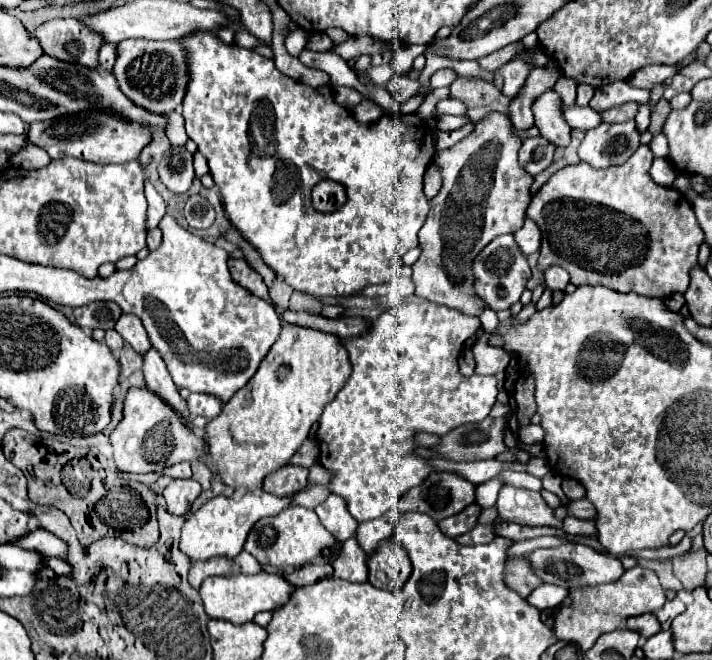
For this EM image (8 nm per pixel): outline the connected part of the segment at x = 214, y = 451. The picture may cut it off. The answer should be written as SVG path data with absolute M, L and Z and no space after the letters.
M284 321L278 341L272 345L272 351L268 351L268 355L264 357L264 363L260 363L256 375L250 379L250 383L236 391L234 399L230 399L222 407L220 415L206 425L210 447L208 455L210 463L218 469L218 477L232 489L246 487L248 491L254 491L262 487L262 479L268 473L284 467L296 453L296 449L308 439L312 423L320 419L322 409L336 397L336 391L340 391L340 387L348 381L350 373L352 365L348 359L348 351L338 335L322 333L318 329L292 325Z

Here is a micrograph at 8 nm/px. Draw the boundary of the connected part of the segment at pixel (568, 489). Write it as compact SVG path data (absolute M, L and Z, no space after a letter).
M563 477L562 490L570 500L580 499L586 496L586 490L584 486L576 481L576 479L570 479L570 477Z

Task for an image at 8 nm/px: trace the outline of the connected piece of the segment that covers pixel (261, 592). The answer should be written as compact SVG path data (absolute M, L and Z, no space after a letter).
M258 573L258 575L232 575L232 577L208 577L200 587L200 597L204 601L204 609L212 619L226 619L232 623L252 621L260 611L276 611L284 603L288 603L292 595L292 585L282 575Z

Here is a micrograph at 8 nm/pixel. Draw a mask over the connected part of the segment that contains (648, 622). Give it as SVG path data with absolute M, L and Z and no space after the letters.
M640 615L640 617L628 619L628 629L634 629L636 633L640 633L644 637L652 637L660 631L660 623L654 615Z

